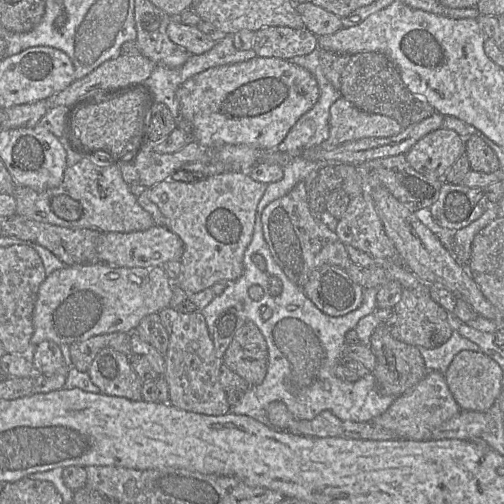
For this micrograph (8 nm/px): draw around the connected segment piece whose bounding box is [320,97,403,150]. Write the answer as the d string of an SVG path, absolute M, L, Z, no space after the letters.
M344 97L330 107L330 134L320 144L324 150L361 138L386 138L399 134L403 128L393 118L358 109Z

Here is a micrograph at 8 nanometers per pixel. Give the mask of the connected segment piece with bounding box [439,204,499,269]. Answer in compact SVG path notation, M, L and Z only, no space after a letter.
M498 204L490 205L479 219L456 231L451 237L449 237L449 235L441 234L441 237L439 238L451 251L457 262L467 269L474 237L498 216Z

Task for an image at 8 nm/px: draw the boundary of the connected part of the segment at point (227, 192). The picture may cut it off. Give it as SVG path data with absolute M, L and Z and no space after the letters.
M226 172L222 174L217 174L213 176L209 176L207 178L195 181L195 182L185 182L185 181L180 181L180 180L175 180L172 179L172 177L163 180L153 187L148 189L148 198L158 206L160 209L161 213L166 219L166 227L175 233L179 238L183 241L184 243L184 252L183 255L180 259L180 263L182 265L181 267L181 273L177 279L176 282L173 282L174 284L177 284L181 289L183 289L185 292L188 294L193 294L196 292L200 292L206 288L212 287L215 283L219 281L234 281L238 279L244 271L244 266L243 266L243 256L244 252L251 242L252 235L253 235L253 230L254 230L254 224L256 220L256 210L257 210L257 205L263 196L265 190L267 188L266 183L258 182L255 181L254 179L251 178L249 175L249 172Z

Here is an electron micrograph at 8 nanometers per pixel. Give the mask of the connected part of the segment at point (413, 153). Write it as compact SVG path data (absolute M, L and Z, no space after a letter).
M441 127L419 139L406 153L406 159L409 165L421 175L428 178L444 178L463 153L465 153L465 139L455 131Z

